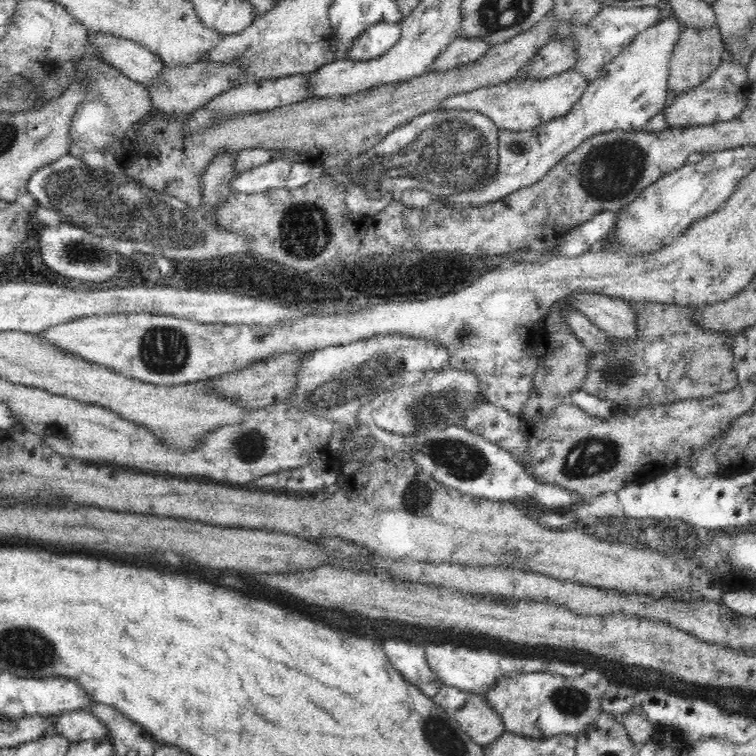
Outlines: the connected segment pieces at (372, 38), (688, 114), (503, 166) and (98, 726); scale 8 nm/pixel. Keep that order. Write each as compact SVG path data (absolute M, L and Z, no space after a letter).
M376 22L352 42L352 48L348 50L349 58L352 61L372 61L380 58L400 40L401 32L400 22Z
M722 60L717 70L698 86L686 90L678 96L668 110L664 112L665 121L672 127L704 126L714 122L726 122L734 118L746 108L746 100L750 96L753 84L748 79L748 70L734 62Z
M671 12L654 26L638 33L612 62L608 62L602 68L600 74L587 86L568 114L549 120L526 132L516 133L504 129L498 131L497 173L485 187L443 197L436 196L436 199L447 206L450 204L482 206L488 202L496 202L544 178L546 173L571 150L594 134L602 134L610 130L644 130L647 122L665 106L670 60L682 28L683 25Z
M76 710L74 712L53 715L52 734L63 736L68 741L84 741L98 739L110 739L109 730L91 712Z

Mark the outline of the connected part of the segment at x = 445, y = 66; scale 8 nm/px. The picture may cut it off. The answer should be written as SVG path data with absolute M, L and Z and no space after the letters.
M456 37L442 54L434 60L432 71L448 71L459 68L460 66L476 63L482 58L491 46L488 42L480 38Z

